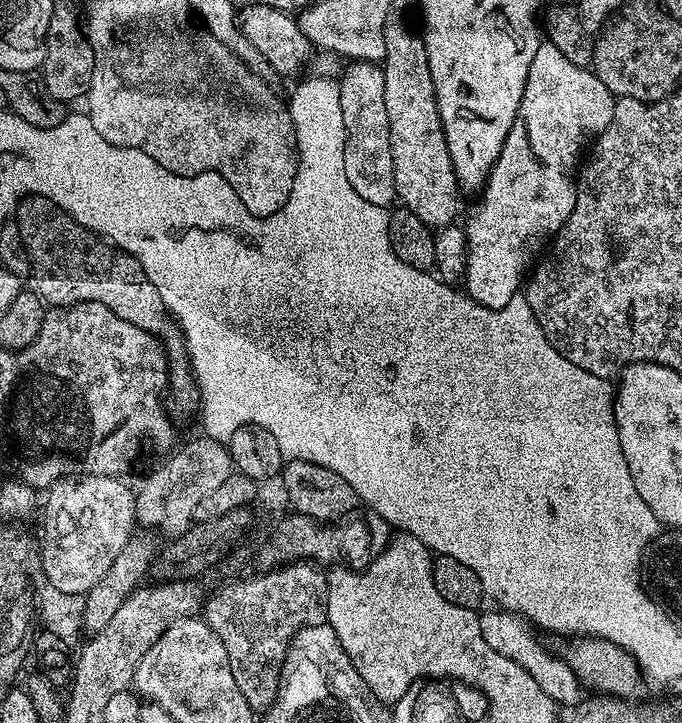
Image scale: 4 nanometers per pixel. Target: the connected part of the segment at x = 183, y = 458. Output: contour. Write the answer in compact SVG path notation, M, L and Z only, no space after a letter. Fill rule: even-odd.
M205 435L199 439L190 441L181 452L170 457L157 472L146 477L144 485L138 488L136 518L141 525L145 524L145 529L165 532L168 538L182 535L194 523L198 502L202 502L206 494L211 494L234 474L227 443L211 440Z

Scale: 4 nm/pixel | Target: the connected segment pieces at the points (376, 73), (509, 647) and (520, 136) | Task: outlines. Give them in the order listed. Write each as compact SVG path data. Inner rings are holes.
M357 60L347 65L349 68L345 70L344 77L339 77L340 86L340 105L342 106L342 122L346 122L346 134L348 137L344 139L344 173L350 182L350 186L354 186L354 190L358 190L361 198L366 198L366 202L370 202L379 208L388 208L391 200L397 199L396 187L394 186L394 166L392 165L392 155L390 154L390 121L386 119L386 78L384 77L384 69L379 63L370 60Z
M481 611L479 613L482 638L486 638L487 644L497 654L502 654L502 658L510 658L510 662L518 662L518 666L522 666L522 670L526 670L526 674L530 674L530 678L534 678L534 682L538 682L538 686L542 686L542 690L546 694L550 694L550 698L557 706L577 704L582 699L582 685L580 679L574 674L574 670L570 670L563 655L556 653L555 656L536 637L538 635L537 629L519 612L492 611L496 612Z
M541 42L538 54L534 54L534 62L530 62L520 115L514 118L514 126L510 126L502 154L498 154L496 164L482 189L484 197L466 223L468 264L465 266L462 284L467 295L476 303L484 308L501 308L521 291L530 269L537 263L546 245L560 231L566 218L570 218L570 210L574 210L576 201L576 171L582 153L597 136L608 129L615 105L612 92L602 86L591 67L574 66L574 62L570 62L570 58L566 58L558 46Z

